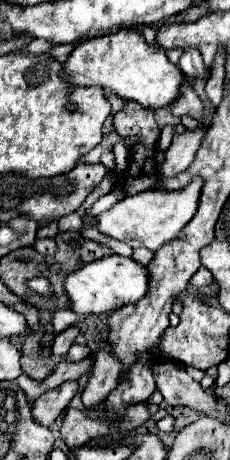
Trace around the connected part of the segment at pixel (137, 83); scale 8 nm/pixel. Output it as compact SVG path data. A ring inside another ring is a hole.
M133 28L81 42L63 62L59 76L67 84L107 88L119 94L119 98L133 100L151 110L169 106L171 100L179 96L179 86L183 80L183 72L169 62L165 52L159 46L149 46L141 32Z

